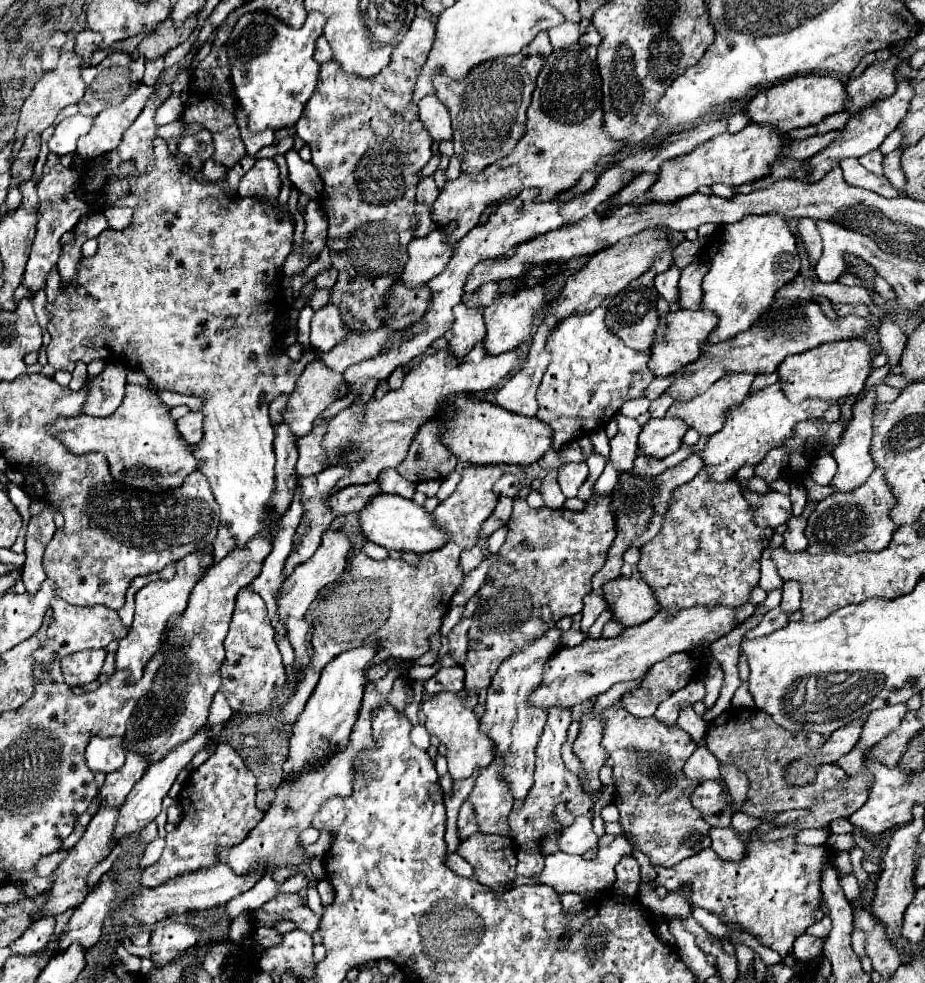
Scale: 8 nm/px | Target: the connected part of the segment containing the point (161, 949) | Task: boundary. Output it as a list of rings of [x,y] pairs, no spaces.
[[[164,923],[152,931],[150,947],[154,963],[168,963],[184,955],[184,951],[196,945],[200,929],[186,923]]]

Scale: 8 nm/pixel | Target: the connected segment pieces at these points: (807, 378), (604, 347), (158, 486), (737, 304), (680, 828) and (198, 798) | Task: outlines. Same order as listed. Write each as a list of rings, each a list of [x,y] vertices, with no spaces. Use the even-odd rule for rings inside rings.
[[[842,339],[834,343],[824,343],[800,355],[786,357],[784,363],[778,367],[780,383],[788,399],[794,403],[810,397],[838,401],[842,397],[860,395],[868,375],[872,373],[874,355],[874,347],[864,339]]]
[[[606,297],[590,313],[574,313],[562,319],[550,333],[548,343],[552,361],[538,387],[538,419],[554,429],[554,449],[580,439],[596,429],[604,429],[622,403],[644,397],[646,387],[652,383],[654,373],[648,369],[650,351],[636,351],[624,345],[606,323],[606,309],[612,297]]]
[[[126,385],[124,401],[112,415],[62,417],[54,423],[52,433],[60,437],[72,453],[82,455],[100,451],[106,455],[110,473],[116,481],[148,493],[164,493],[182,487],[184,479],[200,465],[194,457],[192,445],[188,445],[178,433],[176,423],[170,417],[170,407],[166,407],[154,391],[142,385]]]
[[[766,213],[766,215],[746,215],[742,221],[724,225],[722,233],[722,247],[714,255],[712,265],[708,275],[704,277],[704,299],[702,299],[702,309],[718,313],[718,329],[714,335],[710,335],[710,343],[720,343],[730,337],[736,337],[738,333],[750,329],[754,321],[760,319],[760,315],[772,305],[774,293],[790,283],[796,275],[800,273],[800,257],[796,251],[796,241],[794,235],[788,227],[788,217],[782,213]]]
[[[606,709],[606,733],[602,747],[614,759],[616,807],[620,809],[620,825],[626,835],[632,835],[638,849],[646,853],[652,865],[672,867],[678,861],[692,857],[711,846],[708,835],[711,826],[694,813],[686,793],[696,787],[682,775],[686,759],[694,753],[696,743],[678,727],[666,729],[654,717],[638,719],[624,709]]]
[[[218,743],[214,754],[190,774],[180,797],[184,817],[176,825],[176,829],[166,835],[166,847],[162,857],[142,871],[142,885],[158,887],[180,875],[212,867],[218,861],[218,847],[234,847],[242,843],[250,829],[254,829],[254,825],[258,825],[258,821],[264,817],[264,813],[258,811],[254,799],[254,775],[244,767],[242,757],[238,757],[230,745]],[[232,767],[238,767],[238,773],[234,771],[234,781]]]

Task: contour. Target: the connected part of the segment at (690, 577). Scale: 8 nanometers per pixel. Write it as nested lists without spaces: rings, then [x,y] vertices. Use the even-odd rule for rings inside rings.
[[[702,469],[692,481],[674,491],[666,525],[646,545],[638,571],[654,587],[660,607],[666,611],[694,605],[734,605],[748,601],[752,587],[760,579],[760,555],[768,547],[774,529],[754,523],[754,509],[740,493],[736,479],[714,481]]]

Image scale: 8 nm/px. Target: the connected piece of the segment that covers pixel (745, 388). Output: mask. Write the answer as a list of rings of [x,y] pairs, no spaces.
[[[724,373],[708,391],[704,391],[702,395],[696,395],[690,401],[678,401],[670,407],[670,417],[680,417],[682,421],[686,421],[688,427],[696,429],[700,435],[714,435],[722,429],[724,421],[726,421],[726,413],[734,407],[744,403],[744,399],[750,393],[750,385],[754,381],[754,373]]]

